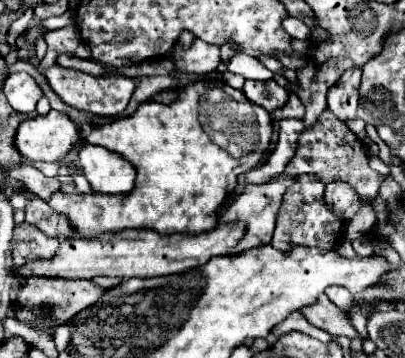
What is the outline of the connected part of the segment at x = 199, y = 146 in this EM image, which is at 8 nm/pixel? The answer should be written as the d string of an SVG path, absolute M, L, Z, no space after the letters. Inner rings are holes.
M196 82L180 90L178 100L170 106L160 102L144 102L132 116L118 118L112 124L94 128L86 138L90 144L108 148L120 154L136 168L136 186L124 196L106 194L62 194L56 192L48 204L58 214L64 214L78 238L98 238L100 234L120 232L124 228L152 228L160 234L200 234L218 224L218 212L224 200L234 192L238 176L254 168L272 138L270 114L254 104L258 120L256 140L240 142L240 156L234 158L216 146L204 132L198 120L198 100L206 92L206 82Z

